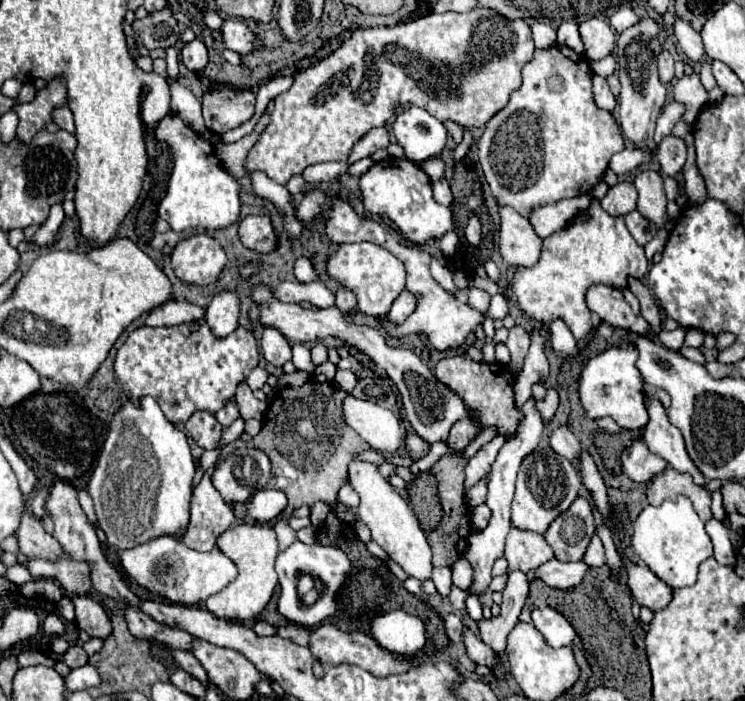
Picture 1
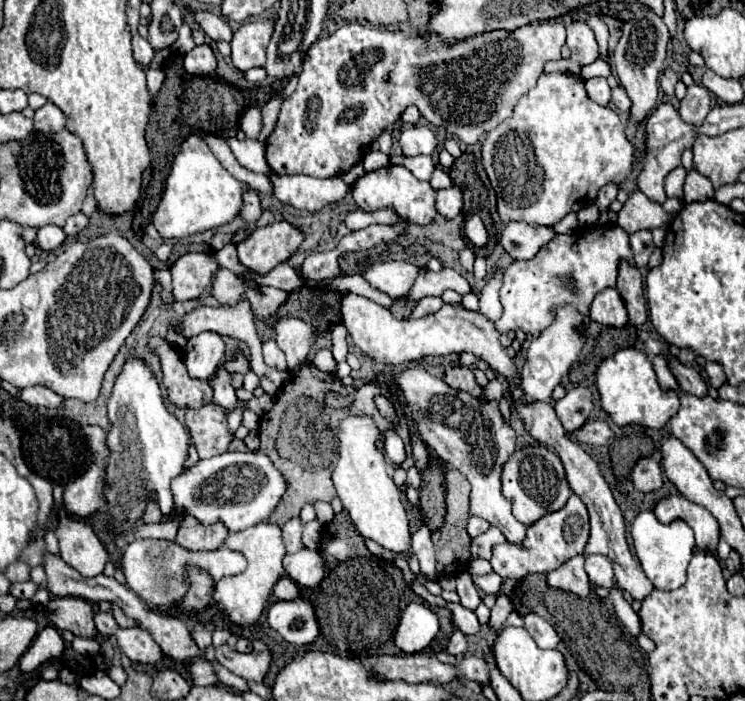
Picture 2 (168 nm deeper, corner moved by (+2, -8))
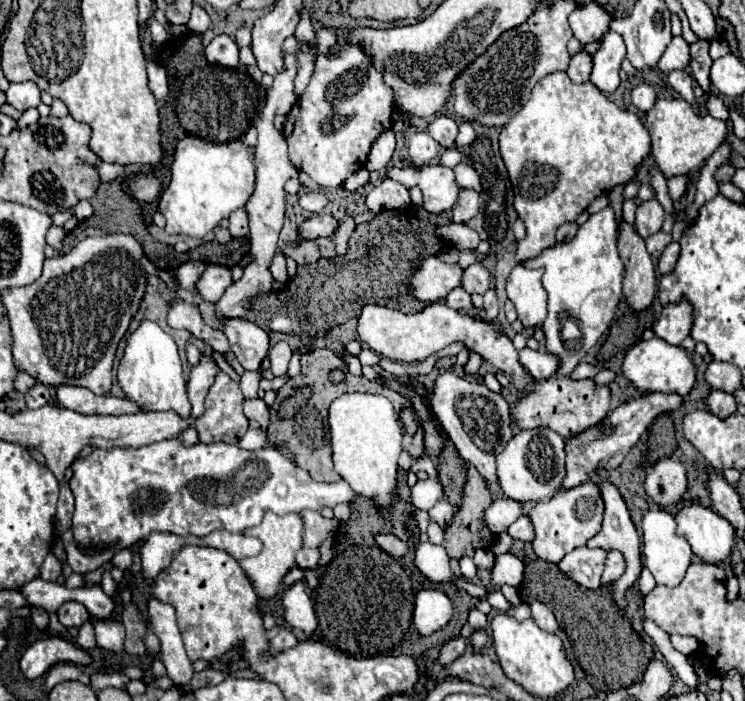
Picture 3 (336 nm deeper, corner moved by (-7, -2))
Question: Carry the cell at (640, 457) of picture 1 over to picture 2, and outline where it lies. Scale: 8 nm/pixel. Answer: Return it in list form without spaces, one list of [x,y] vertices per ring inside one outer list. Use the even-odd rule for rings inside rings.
[[[641,458],[631,470],[631,482],[639,492],[653,492],[663,486],[661,466],[655,458]]]

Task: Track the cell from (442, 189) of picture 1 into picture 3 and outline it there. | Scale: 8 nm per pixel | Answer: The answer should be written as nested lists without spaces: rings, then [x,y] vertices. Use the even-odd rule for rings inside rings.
[[[460,190],[458,202],[452,208],[452,222],[464,224],[476,216],[480,208],[480,194],[474,190]]]

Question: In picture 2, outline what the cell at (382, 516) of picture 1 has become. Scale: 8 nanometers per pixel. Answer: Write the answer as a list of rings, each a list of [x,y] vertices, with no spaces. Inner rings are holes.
[[[347,416],[339,426],[339,462],[333,472],[333,482],[343,508],[349,512],[355,528],[363,538],[371,538],[383,548],[397,552],[401,558],[411,558],[409,520],[401,502],[401,492],[385,472],[385,458],[377,442],[379,430],[371,418]]]

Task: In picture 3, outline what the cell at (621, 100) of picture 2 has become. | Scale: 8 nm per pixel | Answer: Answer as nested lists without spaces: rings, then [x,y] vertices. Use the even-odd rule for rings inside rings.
[[[640,84],[632,90],[632,104],[642,112],[648,112],[654,106],[656,98],[656,90],[650,84]]]

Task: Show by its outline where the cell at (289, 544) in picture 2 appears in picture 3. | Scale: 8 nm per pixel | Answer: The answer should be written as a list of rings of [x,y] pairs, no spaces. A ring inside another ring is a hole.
[[[306,510],[300,514],[304,520],[304,546],[306,548],[318,548],[320,542],[328,538],[330,534],[334,534],[334,530],[338,528],[338,522],[334,518],[326,520],[316,510]]]

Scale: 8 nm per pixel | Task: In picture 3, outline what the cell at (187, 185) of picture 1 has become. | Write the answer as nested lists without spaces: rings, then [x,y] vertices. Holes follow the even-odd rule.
[[[186,136],[178,142],[170,168],[170,184],[160,198],[160,212],[166,216],[168,234],[204,238],[234,210],[244,208],[254,192],[254,162],[242,140],[230,144],[210,144],[198,136]]]

